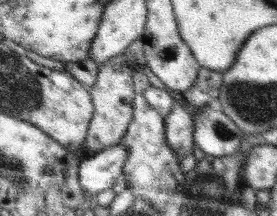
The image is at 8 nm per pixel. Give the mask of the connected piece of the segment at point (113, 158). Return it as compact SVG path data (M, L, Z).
M120 141L81 160L78 182L88 198L94 198L101 191L113 187L116 178L122 173L126 151L128 146Z

